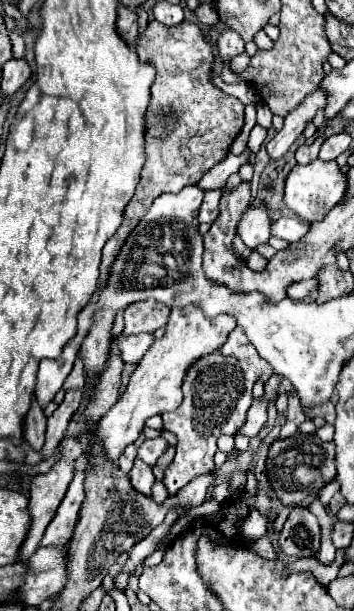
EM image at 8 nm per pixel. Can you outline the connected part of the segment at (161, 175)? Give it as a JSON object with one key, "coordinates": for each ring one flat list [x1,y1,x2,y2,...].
{"coordinates":[[150,19,144,35,136,41,136,51,142,61,152,61,156,65,156,81,152,85,152,103,146,127,148,159,142,167,142,179,136,193,124,209,122,225,104,245,100,285,106,281,122,243,146,215,152,201,160,193,178,193,186,185,196,185,208,169,226,157,244,125,244,105,210,83,210,65,214,59,212,45,200,25,184,21,176,27,166,27,156,19]]}

